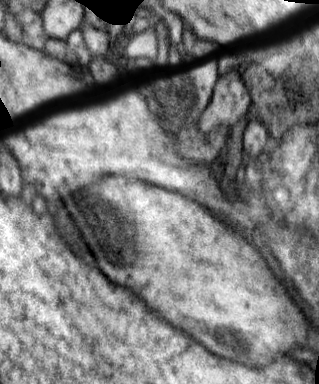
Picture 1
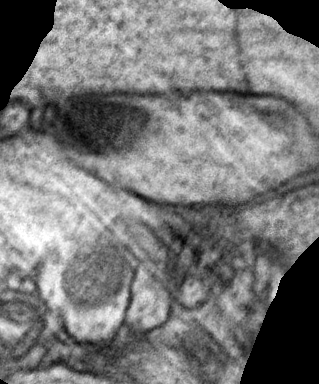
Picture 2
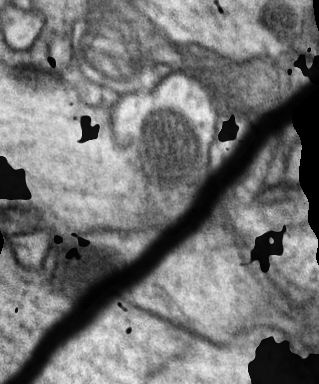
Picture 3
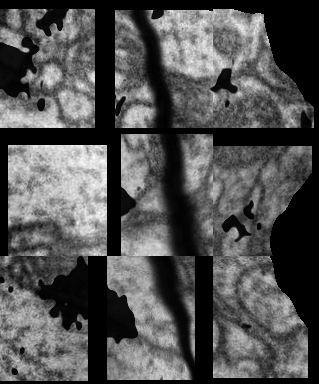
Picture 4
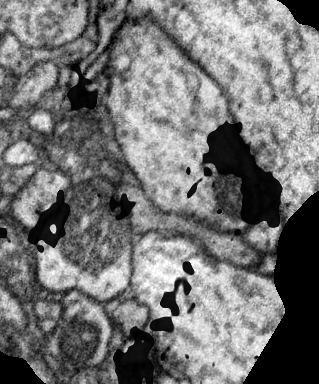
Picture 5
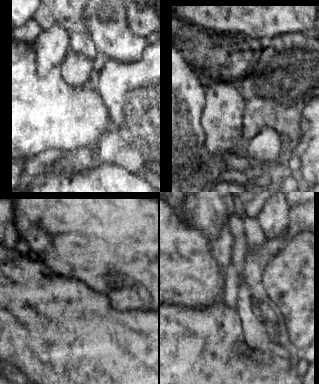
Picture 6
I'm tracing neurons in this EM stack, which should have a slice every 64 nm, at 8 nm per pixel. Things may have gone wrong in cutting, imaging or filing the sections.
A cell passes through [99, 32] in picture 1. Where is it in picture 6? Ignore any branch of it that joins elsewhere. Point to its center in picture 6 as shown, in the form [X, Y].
[51, 47]

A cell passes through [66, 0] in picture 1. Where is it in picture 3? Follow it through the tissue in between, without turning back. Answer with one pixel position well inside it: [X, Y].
[20, 28]

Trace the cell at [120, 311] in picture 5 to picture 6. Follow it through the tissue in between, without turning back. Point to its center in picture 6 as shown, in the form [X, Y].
[76, 71]

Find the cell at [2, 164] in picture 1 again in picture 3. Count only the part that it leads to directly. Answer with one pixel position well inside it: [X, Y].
[31, 250]

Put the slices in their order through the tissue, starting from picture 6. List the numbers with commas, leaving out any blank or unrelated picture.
6, 5, 4, 3, 2, 1

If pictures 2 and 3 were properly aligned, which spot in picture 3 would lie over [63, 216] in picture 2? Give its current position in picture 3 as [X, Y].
[116, 180]

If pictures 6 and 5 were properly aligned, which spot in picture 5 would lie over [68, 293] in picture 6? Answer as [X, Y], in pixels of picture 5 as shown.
[255, 133]

